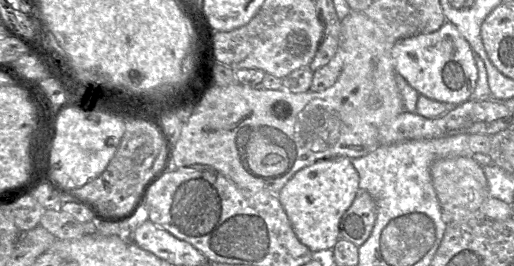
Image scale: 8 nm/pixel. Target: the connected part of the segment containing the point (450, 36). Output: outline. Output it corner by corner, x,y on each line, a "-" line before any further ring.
448,21
432,33
396,40
392,58
396,74
429,99
457,106
468,100
475,89
478,71
474,51
456,26

